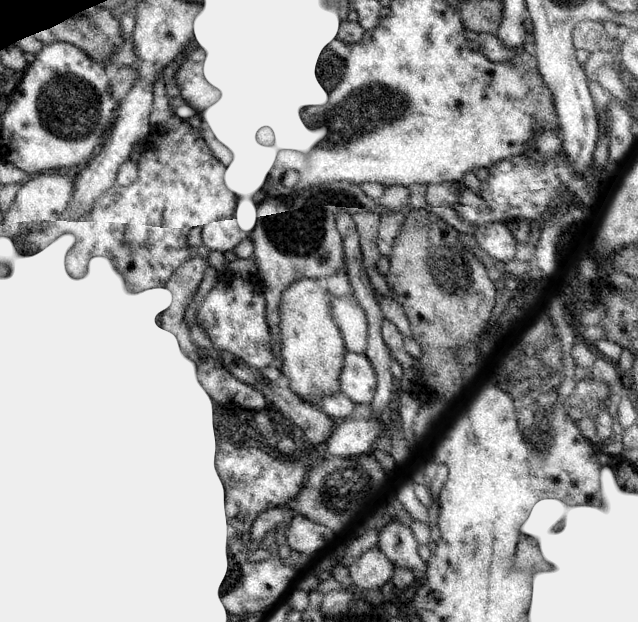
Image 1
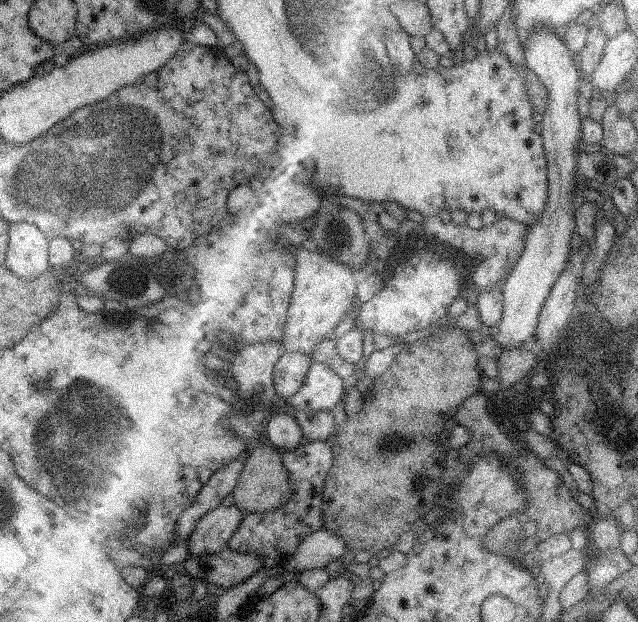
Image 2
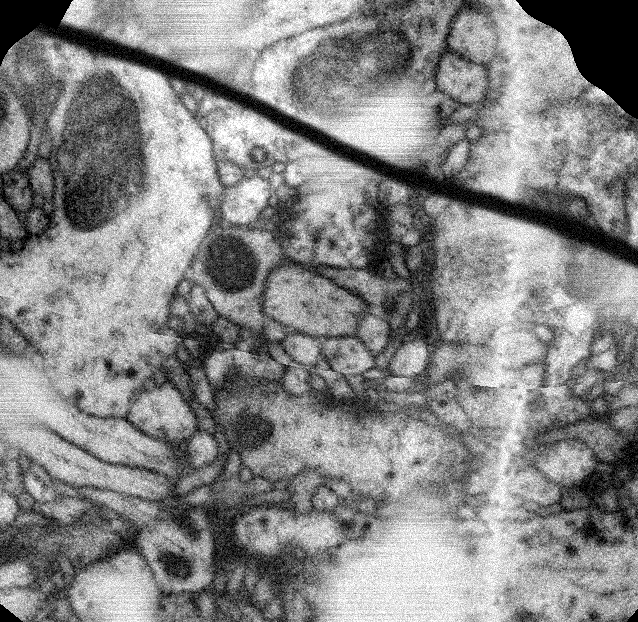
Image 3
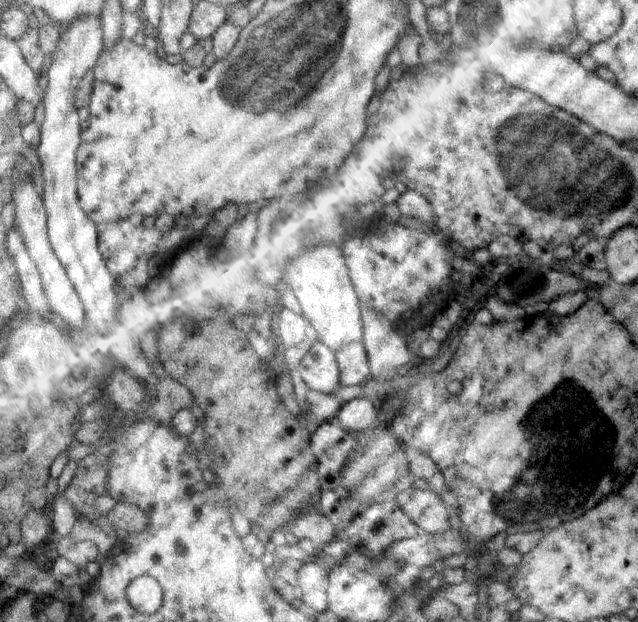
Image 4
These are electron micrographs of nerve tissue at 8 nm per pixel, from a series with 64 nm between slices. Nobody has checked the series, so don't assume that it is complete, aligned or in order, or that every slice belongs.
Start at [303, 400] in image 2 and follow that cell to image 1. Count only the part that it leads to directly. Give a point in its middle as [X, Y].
[358, 383]

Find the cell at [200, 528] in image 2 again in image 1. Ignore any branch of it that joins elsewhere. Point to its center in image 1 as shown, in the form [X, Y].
[304, 536]

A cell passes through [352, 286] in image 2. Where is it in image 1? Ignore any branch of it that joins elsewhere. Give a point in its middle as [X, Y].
[311, 344]

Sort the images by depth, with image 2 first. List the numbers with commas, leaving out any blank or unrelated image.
2, 4, 3, 1

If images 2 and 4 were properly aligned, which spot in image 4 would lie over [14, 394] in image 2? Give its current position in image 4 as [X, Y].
[637, 396]

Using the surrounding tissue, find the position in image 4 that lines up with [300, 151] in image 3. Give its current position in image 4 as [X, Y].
[429, 196]

